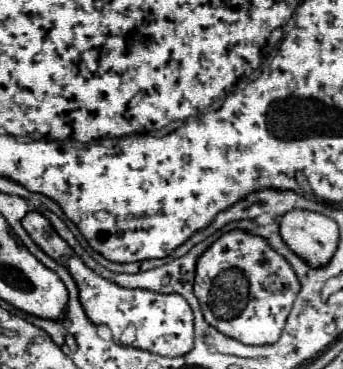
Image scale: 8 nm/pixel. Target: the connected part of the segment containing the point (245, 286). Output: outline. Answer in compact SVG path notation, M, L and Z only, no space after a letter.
M233 230L197 260L193 291L205 320L221 334L249 346L267 346L279 340L299 288L291 266L263 238Z

